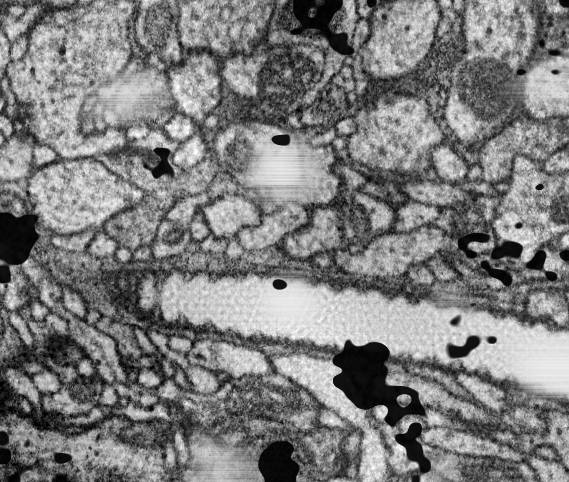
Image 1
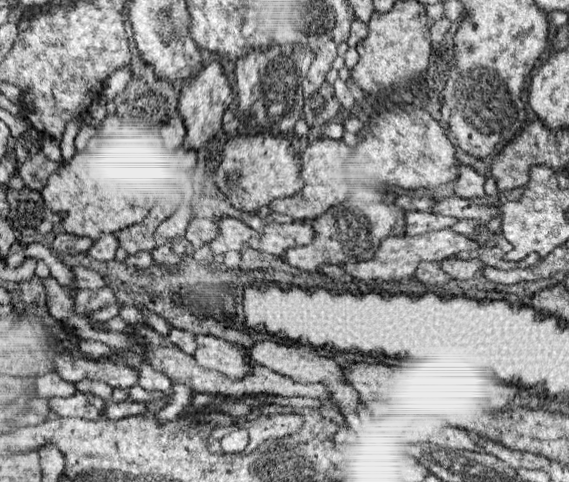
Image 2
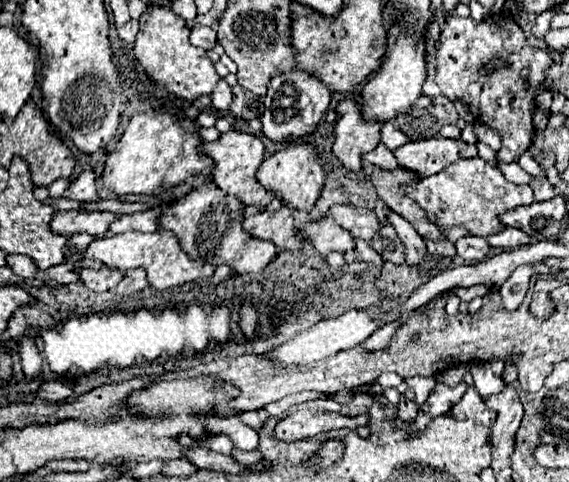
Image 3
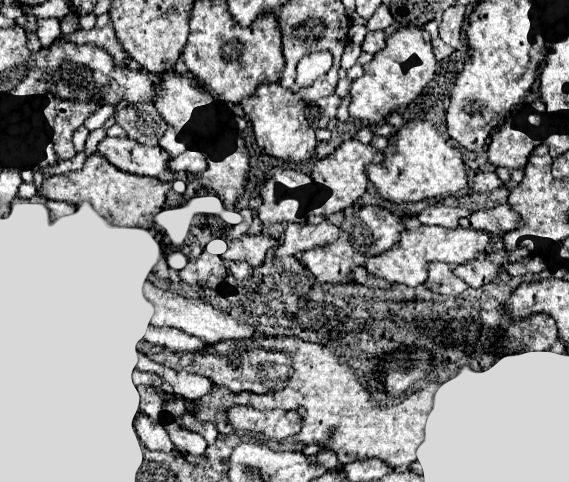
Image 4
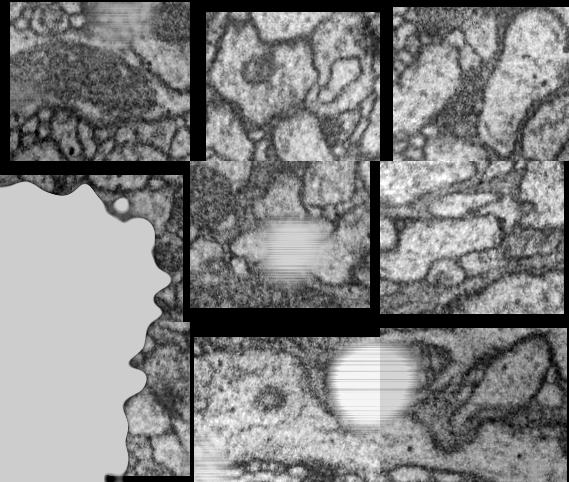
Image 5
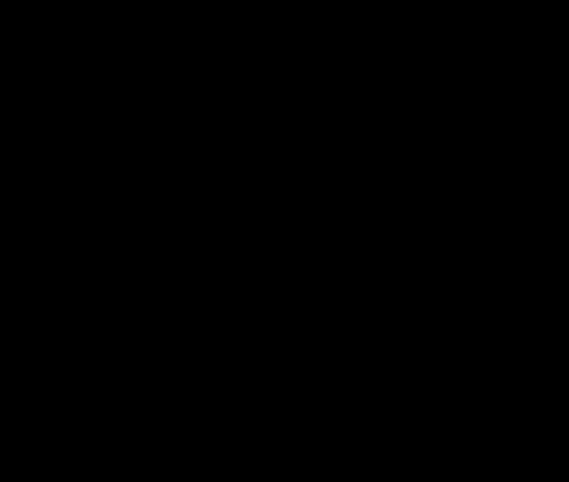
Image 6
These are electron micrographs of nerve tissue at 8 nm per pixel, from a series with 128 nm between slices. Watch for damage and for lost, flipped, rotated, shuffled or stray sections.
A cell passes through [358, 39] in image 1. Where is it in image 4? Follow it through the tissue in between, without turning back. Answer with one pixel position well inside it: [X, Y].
[375, 42]

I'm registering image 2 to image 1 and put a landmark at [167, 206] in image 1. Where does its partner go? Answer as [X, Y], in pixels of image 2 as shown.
[162, 213]

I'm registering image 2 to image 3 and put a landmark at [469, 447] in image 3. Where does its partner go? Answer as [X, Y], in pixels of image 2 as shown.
[89, 446]

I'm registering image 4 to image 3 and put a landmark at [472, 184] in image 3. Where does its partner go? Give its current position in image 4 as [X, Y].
[98, 180]

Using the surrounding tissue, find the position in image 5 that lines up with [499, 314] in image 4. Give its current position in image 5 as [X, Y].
[494, 308]

